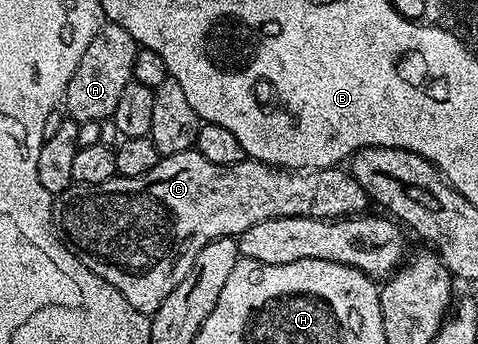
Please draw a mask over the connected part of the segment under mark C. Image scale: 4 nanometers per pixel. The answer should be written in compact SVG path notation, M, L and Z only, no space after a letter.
M189 150L161 156L154 170L145 176L115 175L98 186L77 184L67 188L52 201L52 226L56 235L90 271L110 282L134 310L151 314L170 298L170 290L186 278L202 246L223 236L240 236L242 230L250 230L250 226L270 218L305 216L338 220L341 216L361 215L369 204L364 188L352 177L351 171L340 166L289 170L247 158L236 164L215 164L202 158L200 152Z

